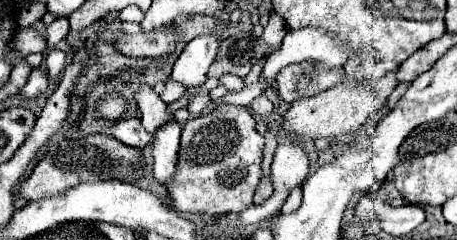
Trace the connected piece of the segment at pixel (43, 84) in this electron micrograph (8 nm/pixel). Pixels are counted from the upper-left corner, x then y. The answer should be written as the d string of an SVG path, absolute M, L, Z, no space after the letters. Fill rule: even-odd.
M36 67L36 69L32 69L30 79L28 79L28 83L22 87L20 95L30 99L30 97L38 97L38 95L44 93L46 89L48 89L48 77L46 77L46 73L44 73L40 67Z

